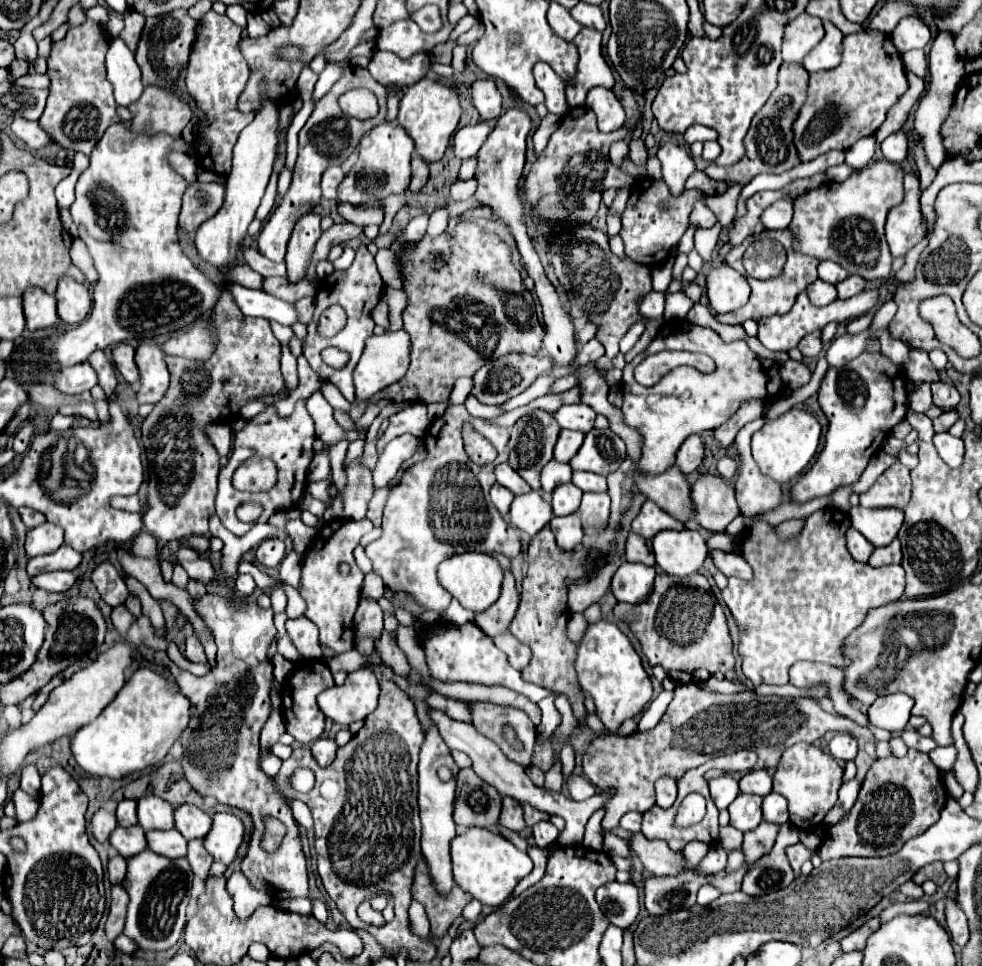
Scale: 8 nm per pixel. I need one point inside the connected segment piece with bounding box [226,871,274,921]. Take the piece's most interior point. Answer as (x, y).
(246, 898)

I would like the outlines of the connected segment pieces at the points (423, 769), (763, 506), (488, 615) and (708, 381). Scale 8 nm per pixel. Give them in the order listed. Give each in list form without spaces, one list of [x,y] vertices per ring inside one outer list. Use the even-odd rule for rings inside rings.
[[[432,725],[426,731],[426,739],[420,749],[420,763],[418,763],[418,805],[420,805],[420,819],[422,819],[422,855],[430,867],[430,875],[434,879],[436,889],[446,895],[454,887],[452,877],[452,863],[450,863],[450,841],[456,835],[456,823],[452,821],[454,809],[454,791],[456,791],[456,775],[458,765],[454,763],[448,745],[442,741],[438,727]],[[448,767],[452,773],[450,781],[442,781],[438,777],[438,769]]]
[[[758,417],[746,423],[734,441],[734,451],[740,457],[740,469],[736,477],[736,501],[742,515],[758,515],[770,511],[782,503],[782,491],[776,481],[770,477],[762,477],[758,465],[752,461],[750,455],[750,437],[764,425],[764,417]]]
[[[510,571],[504,573],[504,583],[502,583],[502,593],[500,593],[500,599],[488,607],[486,611],[478,613],[476,615],[476,625],[490,637],[496,637],[504,631],[508,631],[510,627],[510,621],[514,619],[516,615],[516,609],[518,609],[518,603],[520,603],[520,597],[518,597],[518,591],[514,587],[514,577]]]
[[[672,325],[668,331],[660,331],[658,337],[650,343],[650,347],[638,355],[632,363],[628,363],[624,367],[624,377],[622,377],[622,383],[620,383],[620,389],[622,389],[622,419],[626,421],[626,425],[630,425],[632,429],[638,429],[638,433],[642,435],[644,439],[644,445],[642,445],[642,457],[636,465],[636,471],[630,473],[630,477],[626,477],[622,489],[632,489],[634,485],[634,473],[650,473],[650,475],[658,475],[658,473],[664,473],[666,469],[670,469],[674,465],[674,457],[676,457],[676,451],[678,447],[682,445],[682,441],[688,437],[688,435],[694,435],[694,433],[702,433],[706,429],[716,429],[718,425],[722,425],[722,421],[728,421],[736,409],[740,407],[742,401],[746,399],[770,399],[770,397],[776,397],[780,391],[782,391],[782,381],[780,381],[780,373],[778,373],[778,365],[770,359],[762,359],[758,357],[744,341],[732,341],[732,343],[724,343],[720,339],[720,335],[712,329],[706,329],[706,327],[698,327],[698,325]],[[664,349],[678,349],[678,351],[698,351],[698,353],[706,353],[710,355],[714,361],[716,361],[716,371],[712,375],[704,375],[700,371],[696,371],[694,367],[676,367],[672,369],[668,375],[664,375],[654,387],[644,387],[640,383],[634,381],[634,367],[644,359],[644,355],[650,355],[652,351],[664,351]]]

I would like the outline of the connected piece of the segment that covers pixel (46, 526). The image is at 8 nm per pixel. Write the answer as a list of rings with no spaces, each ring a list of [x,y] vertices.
[[[42,523],[34,529],[28,531],[26,535],[26,555],[36,557],[36,555],[46,555],[58,549],[64,543],[62,539],[62,529],[50,523]]]

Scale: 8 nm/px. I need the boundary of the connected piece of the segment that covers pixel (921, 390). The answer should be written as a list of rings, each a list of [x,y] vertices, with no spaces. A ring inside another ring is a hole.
[[[918,383],[916,385],[914,393],[910,393],[910,397],[908,397],[908,407],[910,407],[910,411],[926,413],[930,419],[934,419],[934,417],[938,417],[942,413],[932,403],[932,395],[930,395],[930,385],[928,383]]]

